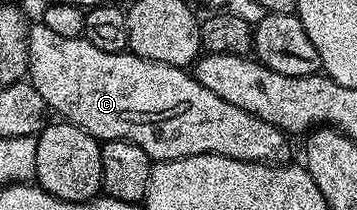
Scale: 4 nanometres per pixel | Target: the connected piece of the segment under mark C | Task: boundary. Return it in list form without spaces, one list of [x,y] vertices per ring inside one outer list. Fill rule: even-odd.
[[[41,22],[29,27],[27,50],[28,81],[38,90],[47,107],[58,112],[63,121],[89,132],[100,142],[124,139],[137,144],[150,159],[160,162],[197,154],[219,154],[241,162],[267,164],[291,161],[291,139],[280,128],[260,120],[260,116],[244,112],[244,108],[236,108],[236,104],[228,104],[228,100],[220,100],[216,92],[208,92],[208,88],[183,67],[144,60],[127,51],[101,51],[85,37],[59,36]]]

